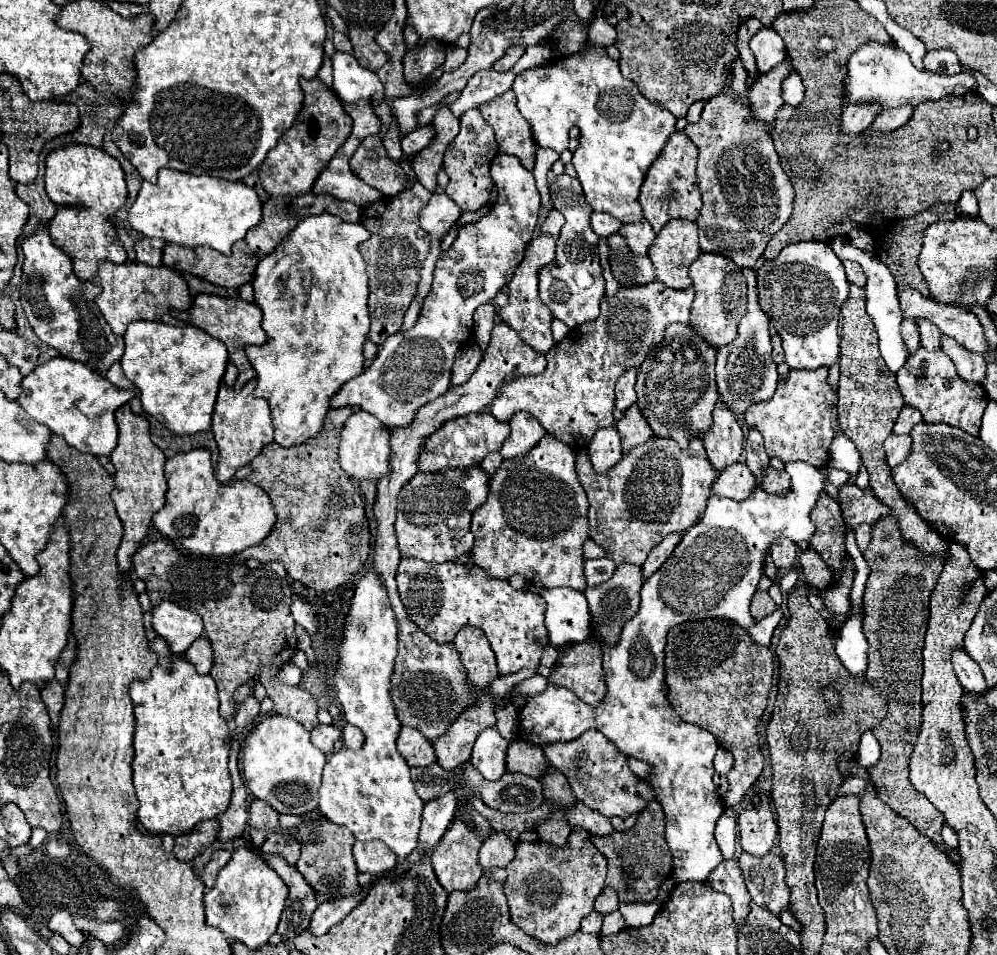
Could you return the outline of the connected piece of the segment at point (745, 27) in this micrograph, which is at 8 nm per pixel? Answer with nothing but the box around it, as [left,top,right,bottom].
[737,19,763,79]

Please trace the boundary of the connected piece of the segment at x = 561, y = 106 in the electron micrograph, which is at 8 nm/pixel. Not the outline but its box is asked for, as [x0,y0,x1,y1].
[513,47,677,223]

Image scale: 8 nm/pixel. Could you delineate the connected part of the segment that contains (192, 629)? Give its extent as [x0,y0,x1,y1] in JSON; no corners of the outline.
[153,601,203,655]

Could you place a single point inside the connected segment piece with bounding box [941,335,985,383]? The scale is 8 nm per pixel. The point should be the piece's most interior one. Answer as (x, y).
(971, 367)

